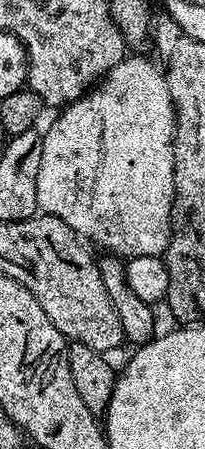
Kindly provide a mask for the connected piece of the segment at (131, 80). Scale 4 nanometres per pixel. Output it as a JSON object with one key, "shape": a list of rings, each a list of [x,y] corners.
{"shape":[[[131,54],[115,65],[97,85],[74,103],[67,103],[57,112],[58,115],[50,123],[50,128],[42,135],[42,152],[40,153],[40,169],[36,177],[36,201],[38,211],[44,215],[51,215],[64,225],[68,225],[87,244],[95,248],[103,247],[103,252],[117,255],[129,261],[141,255],[161,256],[170,244],[170,210],[174,204],[174,102],[168,93],[166,77],[161,66],[149,63],[140,56]]]}

